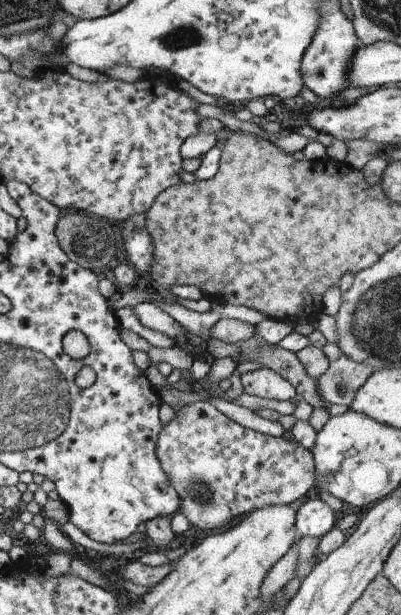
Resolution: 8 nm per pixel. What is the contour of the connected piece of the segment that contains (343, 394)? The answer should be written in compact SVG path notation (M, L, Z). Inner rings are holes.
M347 354L330 362L327 372L316 379L319 394L325 404L351 406L357 390L374 373L372 366L351 360Z

